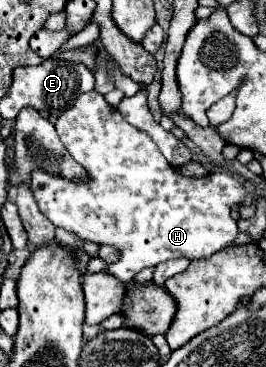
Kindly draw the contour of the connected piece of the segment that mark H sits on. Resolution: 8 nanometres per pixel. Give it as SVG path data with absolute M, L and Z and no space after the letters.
M88 91L78 95L76 103L64 111L58 121L58 135L70 155L86 169L88 183L82 181L68 181L62 175L50 175L46 171L32 171L30 175L30 189L36 197L40 211L56 225L64 227L70 233L94 243L108 243L120 251L120 261L108 265L108 273L116 275L122 283L134 279L146 267L156 267L168 259L186 257L194 259L208 259L222 247L226 247L238 233L236 219L232 217L232 203L246 201L248 193L238 177L226 171L214 171L204 177L192 179L180 175L160 153L156 143L150 139L148 133L130 125L118 109L112 109L104 95L98 91Z

